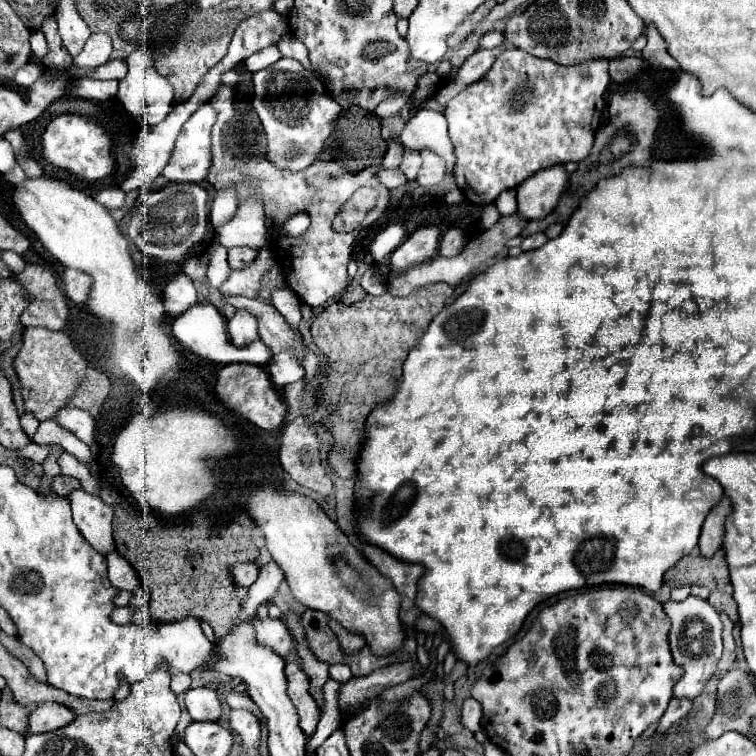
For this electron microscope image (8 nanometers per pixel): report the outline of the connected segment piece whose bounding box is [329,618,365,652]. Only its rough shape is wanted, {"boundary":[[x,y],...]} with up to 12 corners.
{"boundary":[[329,620],[345,652],[359,650],[365,640],[361,634],[351,634],[337,620]]}

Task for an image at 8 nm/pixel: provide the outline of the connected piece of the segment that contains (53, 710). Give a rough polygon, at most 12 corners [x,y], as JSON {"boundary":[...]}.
{"boundary":[[45,702],[29,714],[31,734],[67,726],[75,714]]}

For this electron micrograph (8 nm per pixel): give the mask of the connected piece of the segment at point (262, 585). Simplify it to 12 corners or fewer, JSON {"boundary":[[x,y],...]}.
{"boundary":[[275,562],[259,570],[231,632],[277,594],[283,572]]}

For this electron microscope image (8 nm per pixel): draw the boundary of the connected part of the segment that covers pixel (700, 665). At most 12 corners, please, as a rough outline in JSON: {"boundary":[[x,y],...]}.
{"boundary":[[669,600],[669,642],[693,700],[717,670],[723,626],[707,600]]}

